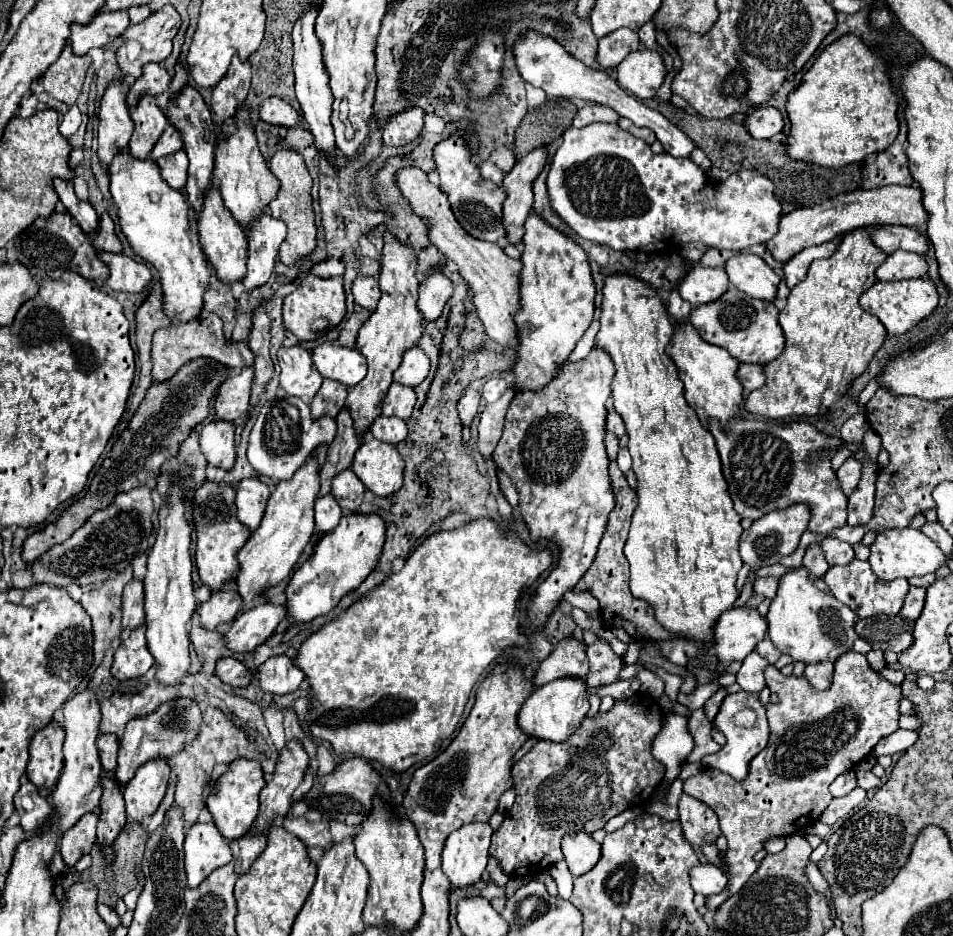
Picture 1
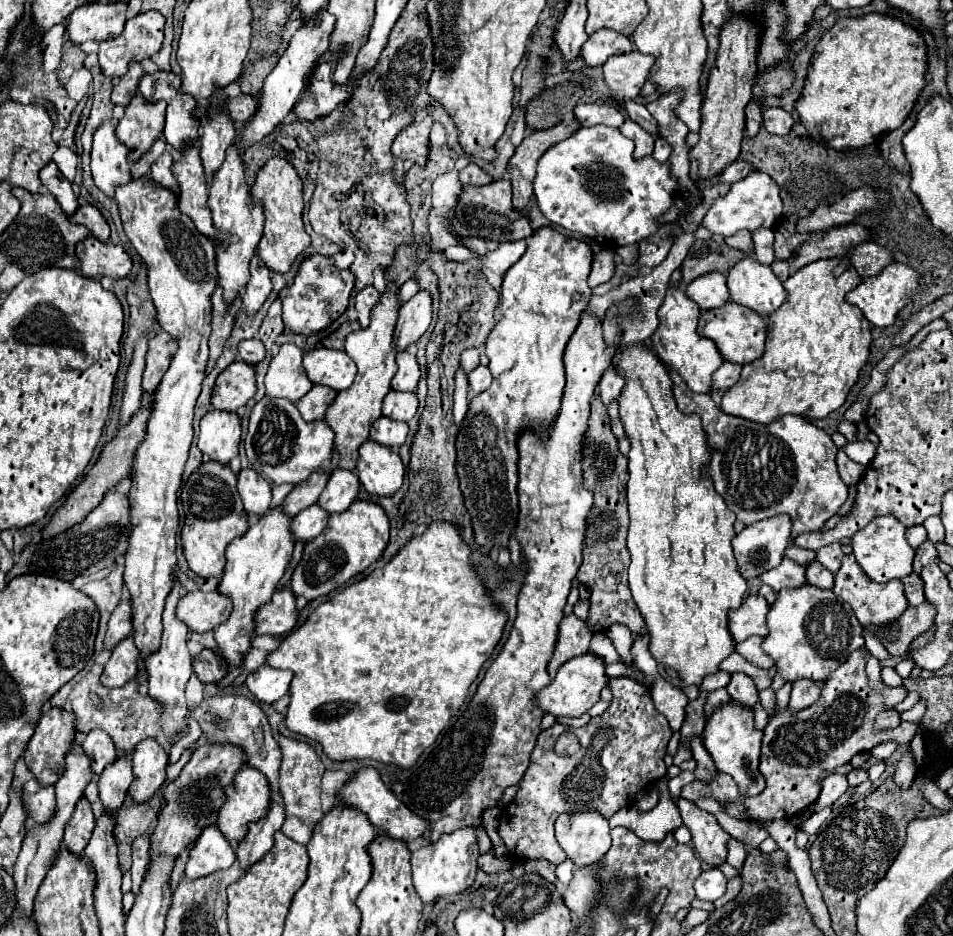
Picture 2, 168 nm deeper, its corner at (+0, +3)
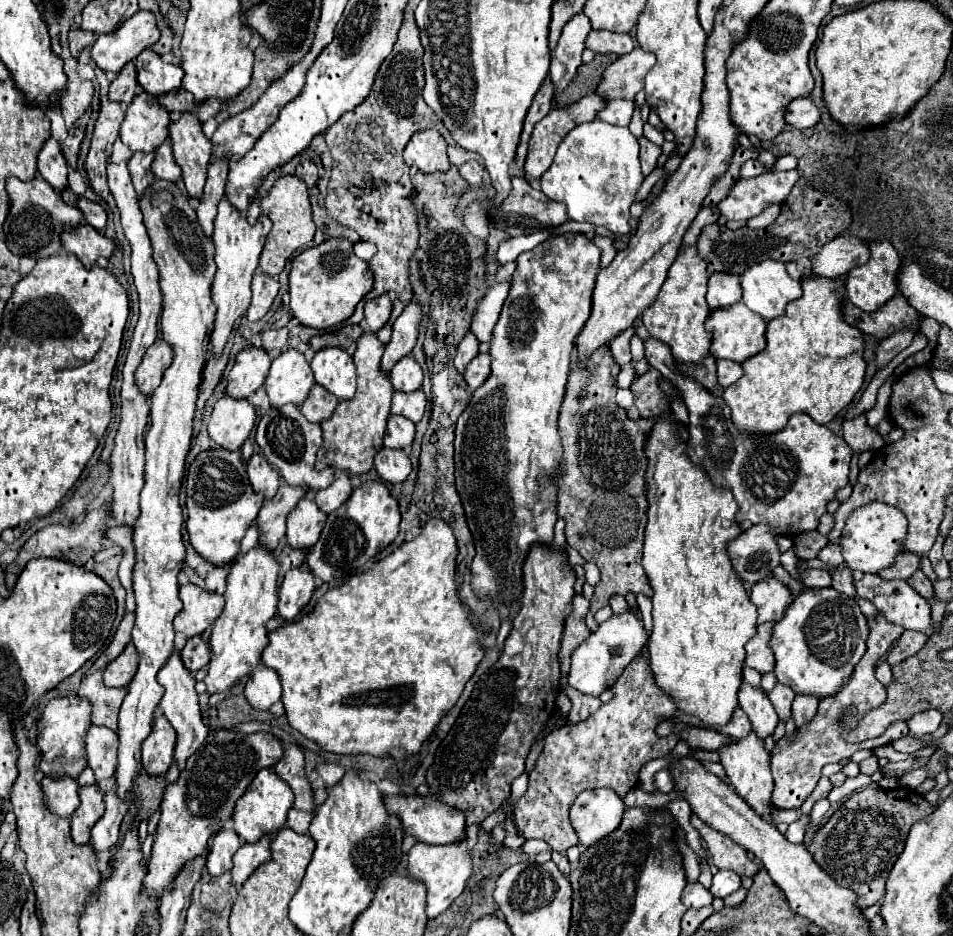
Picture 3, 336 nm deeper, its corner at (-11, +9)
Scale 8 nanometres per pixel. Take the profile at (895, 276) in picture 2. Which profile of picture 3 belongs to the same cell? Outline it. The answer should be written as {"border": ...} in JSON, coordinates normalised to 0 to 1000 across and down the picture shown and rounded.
{"border":[[[933,259],[914,261],[914,278],[889,293],[889,318],[908,333],[918,333],[943,312],[943,269]]]}

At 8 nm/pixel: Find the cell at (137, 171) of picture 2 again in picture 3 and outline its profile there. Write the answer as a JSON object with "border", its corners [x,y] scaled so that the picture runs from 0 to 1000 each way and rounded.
{"border":[[[142,162],[140,169],[135,171],[135,184],[140,190],[140,199],[144,203],[144,207],[148,209],[148,205],[161,197],[163,188],[158,184],[158,175],[161,175],[163,165],[150,165],[150,162]]]}

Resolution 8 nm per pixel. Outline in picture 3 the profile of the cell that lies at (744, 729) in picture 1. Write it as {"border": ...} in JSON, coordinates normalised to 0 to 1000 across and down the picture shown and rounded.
{"border":[[[788,782],[784,788],[769,791],[754,801],[757,816],[761,818],[761,825],[765,829],[765,835],[773,848],[780,850],[780,855],[801,874],[807,874],[809,870],[809,846],[811,846],[811,827],[809,827],[809,808],[801,797],[801,791]]]}

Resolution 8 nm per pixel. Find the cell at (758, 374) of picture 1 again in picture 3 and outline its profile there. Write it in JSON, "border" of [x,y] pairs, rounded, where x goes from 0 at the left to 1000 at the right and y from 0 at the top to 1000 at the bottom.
{"border":[[[752,385],[752,406],[759,415],[771,410],[780,402],[780,393],[771,385]]]}

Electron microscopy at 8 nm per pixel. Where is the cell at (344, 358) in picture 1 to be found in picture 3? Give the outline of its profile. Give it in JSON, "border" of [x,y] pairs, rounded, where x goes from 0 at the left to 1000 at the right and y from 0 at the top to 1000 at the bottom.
{"border":[[[337,372],[326,385],[326,393],[333,410],[341,412],[356,427],[366,427],[373,421],[373,389],[362,374]]]}

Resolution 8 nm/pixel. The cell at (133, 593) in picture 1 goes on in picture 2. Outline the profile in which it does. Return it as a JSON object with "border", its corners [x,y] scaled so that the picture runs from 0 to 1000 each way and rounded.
{"border":[[[128,641],[113,665],[113,675],[109,682],[109,694],[118,694],[126,684],[139,675],[139,647],[136,641]]]}

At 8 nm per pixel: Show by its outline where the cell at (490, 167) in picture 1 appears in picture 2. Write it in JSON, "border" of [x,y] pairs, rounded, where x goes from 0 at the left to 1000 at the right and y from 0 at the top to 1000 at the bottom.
{"border":[[[493,173],[489,179],[485,179],[483,184],[481,184],[481,188],[483,188],[483,194],[487,197],[487,199],[491,199],[491,197],[495,197],[495,199],[510,199],[516,190],[506,182],[506,179],[502,179],[497,173]]]}

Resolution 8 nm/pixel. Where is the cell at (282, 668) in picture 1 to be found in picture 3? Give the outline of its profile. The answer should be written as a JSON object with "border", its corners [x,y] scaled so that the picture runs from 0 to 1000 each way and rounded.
{"border":[[[276,714],[274,718],[268,716],[257,733],[257,744],[270,759],[282,759],[284,752],[295,746],[295,739],[295,726],[286,714]]]}

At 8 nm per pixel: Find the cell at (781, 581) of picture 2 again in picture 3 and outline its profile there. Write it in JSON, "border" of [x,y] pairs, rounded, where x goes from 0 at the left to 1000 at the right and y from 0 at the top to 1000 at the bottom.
{"border":[[[836,603],[836,611],[841,615],[841,622],[849,628],[868,628],[872,626],[872,613],[866,609],[855,609],[855,607],[838,607]]]}

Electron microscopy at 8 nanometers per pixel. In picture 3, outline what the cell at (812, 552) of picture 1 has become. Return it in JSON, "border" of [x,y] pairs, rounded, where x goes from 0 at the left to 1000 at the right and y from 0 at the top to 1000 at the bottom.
{"border":[[[891,607],[887,609],[874,609],[874,628],[878,632],[885,632],[889,637],[897,637],[897,626],[895,626],[895,613]]]}

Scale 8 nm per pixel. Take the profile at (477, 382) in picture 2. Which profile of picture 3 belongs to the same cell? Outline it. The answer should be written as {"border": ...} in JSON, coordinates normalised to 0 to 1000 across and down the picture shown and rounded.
{"border":[[[501,378],[494,389],[490,391],[490,397],[486,400],[490,412],[494,417],[503,415],[511,404],[513,404],[513,397],[515,397],[515,382],[513,378]]]}

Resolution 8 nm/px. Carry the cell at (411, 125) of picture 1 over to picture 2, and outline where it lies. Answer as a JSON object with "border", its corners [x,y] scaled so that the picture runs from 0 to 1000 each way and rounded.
{"border":[[[445,124],[430,132],[426,139],[422,139],[413,154],[411,154],[411,167],[418,171],[432,171],[439,177],[445,177],[449,171],[449,145],[453,139],[453,126]]]}

